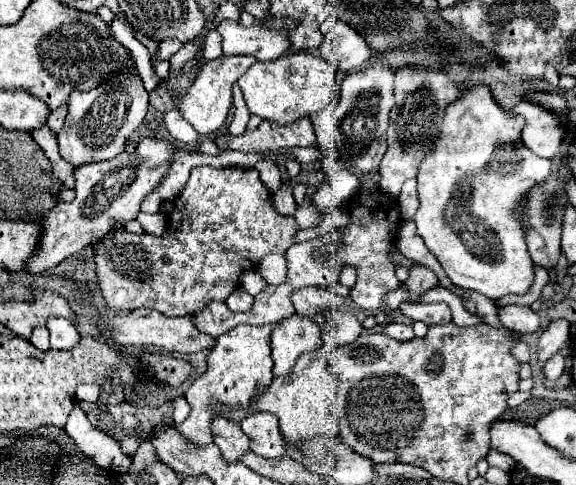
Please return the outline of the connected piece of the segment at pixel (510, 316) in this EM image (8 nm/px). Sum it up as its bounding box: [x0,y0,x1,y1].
[498,305,540,335]

